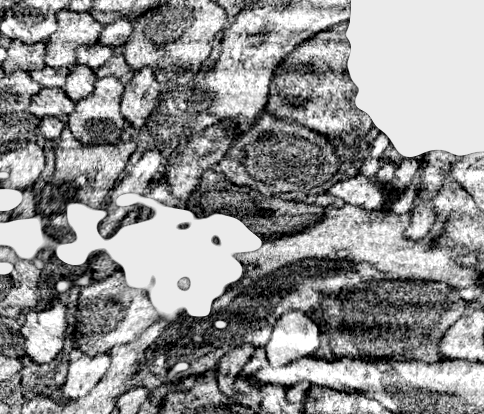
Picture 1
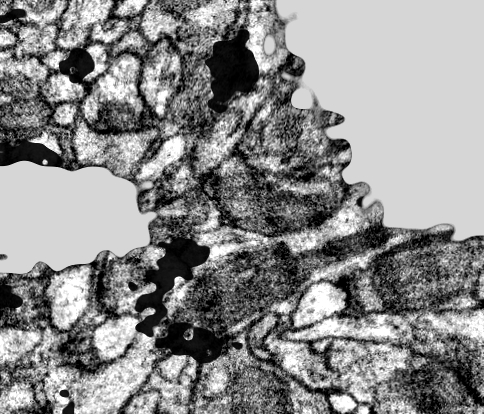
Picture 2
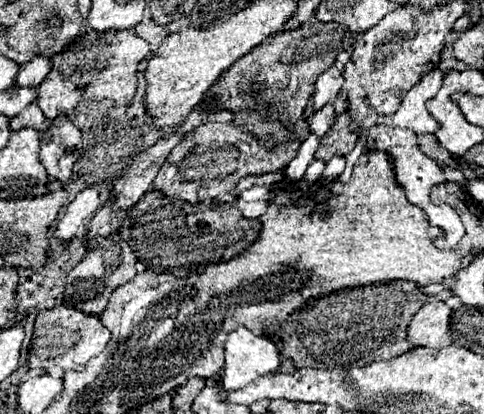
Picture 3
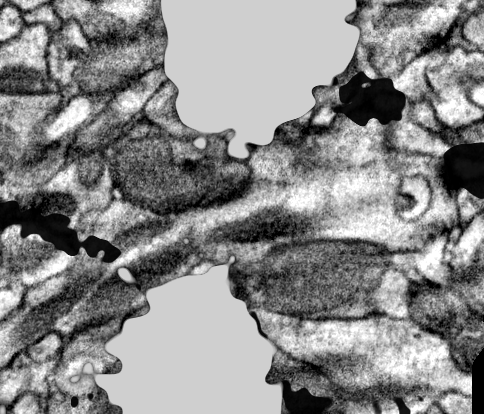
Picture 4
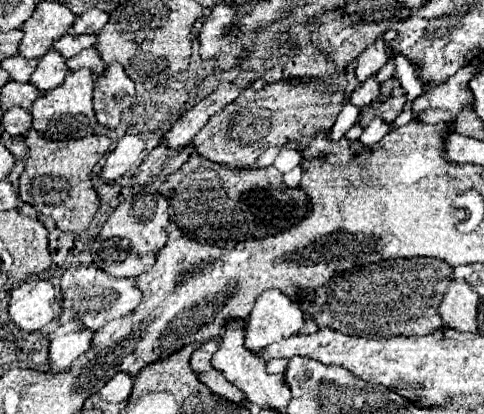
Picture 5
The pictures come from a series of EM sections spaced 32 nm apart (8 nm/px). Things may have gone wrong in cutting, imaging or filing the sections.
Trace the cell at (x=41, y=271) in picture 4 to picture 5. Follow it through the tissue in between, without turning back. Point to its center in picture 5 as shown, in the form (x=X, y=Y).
(x=92, y=296)

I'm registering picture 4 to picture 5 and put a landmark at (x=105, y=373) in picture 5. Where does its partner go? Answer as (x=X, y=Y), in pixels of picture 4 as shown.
(x=37, y=330)

